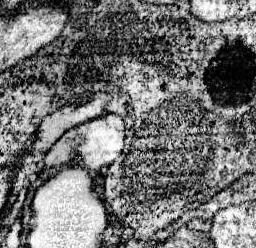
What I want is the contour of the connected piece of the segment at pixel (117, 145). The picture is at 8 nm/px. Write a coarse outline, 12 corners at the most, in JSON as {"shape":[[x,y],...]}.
{"shape":[[99,116],[67,130],[45,170],[85,160],[89,172],[123,150],[123,118]]}

